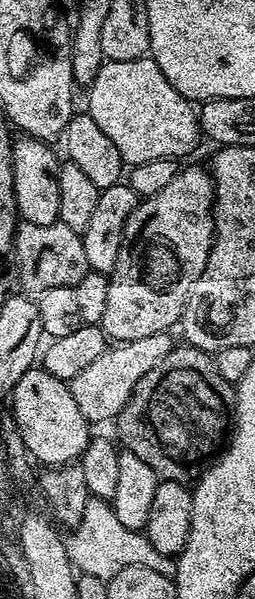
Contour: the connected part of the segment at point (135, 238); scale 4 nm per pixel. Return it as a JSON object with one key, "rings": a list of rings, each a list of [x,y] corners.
{"rings":[[[200,167],[177,170],[174,181],[154,193],[154,197],[137,202],[134,213],[130,213],[126,221],[118,261],[108,275],[106,309],[102,309],[102,321],[98,324],[109,340],[129,343],[142,337],[154,337],[154,333],[171,332],[171,327],[183,320],[190,289],[194,289],[194,281],[202,277],[202,269],[206,269],[212,242],[216,239],[215,205],[216,184],[211,174]]]}

